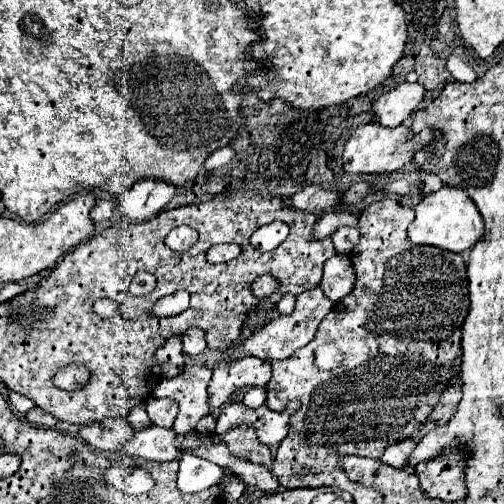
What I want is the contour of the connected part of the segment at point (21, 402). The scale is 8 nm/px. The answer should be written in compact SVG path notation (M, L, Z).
M9 392L9 402L11 402L11 406L13 406L17 412L21 412L21 414L25 414L27 410L31 410L31 408L35 406L33 400L29 400L29 398L25 398L25 396L17 394L17 392Z

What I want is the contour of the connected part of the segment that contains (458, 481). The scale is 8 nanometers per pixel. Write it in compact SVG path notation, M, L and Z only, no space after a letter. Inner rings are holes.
M447 448L443 456L417 464L415 474L423 494L443 502L461 502L467 496L465 462L467 456L461 448Z

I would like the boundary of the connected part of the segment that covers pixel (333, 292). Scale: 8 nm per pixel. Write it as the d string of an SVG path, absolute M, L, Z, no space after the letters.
M335 254L325 262L325 274L319 286L323 288L329 300L339 302L353 290L353 284L355 284L355 272L349 256Z

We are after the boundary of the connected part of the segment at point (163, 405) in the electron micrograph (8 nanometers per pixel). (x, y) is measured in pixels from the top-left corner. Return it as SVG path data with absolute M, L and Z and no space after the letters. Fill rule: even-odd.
M151 396L145 402L145 408L147 408L147 414L153 424L167 426L167 428L173 426L173 420L177 416L177 402L175 400L165 400L165 398L159 400L159 398Z

